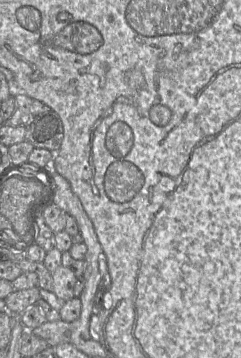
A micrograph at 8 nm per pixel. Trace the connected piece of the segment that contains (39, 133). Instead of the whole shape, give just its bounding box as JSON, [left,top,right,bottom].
[26,110,63,152]

